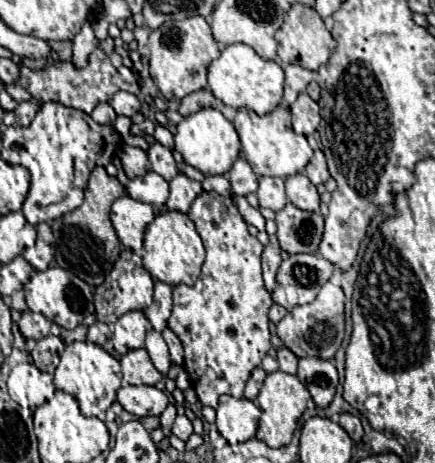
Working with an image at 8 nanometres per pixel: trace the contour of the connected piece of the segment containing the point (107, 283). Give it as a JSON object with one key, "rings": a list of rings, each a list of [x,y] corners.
{"rings":[[[124,249],[114,263],[112,271],[106,275],[104,283],[96,287],[94,291],[94,307],[96,307],[96,319],[102,323],[116,323],[124,313],[128,311],[142,311],[152,303],[152,275],[142,265],[142,257],[134,253],[132,249]]]}

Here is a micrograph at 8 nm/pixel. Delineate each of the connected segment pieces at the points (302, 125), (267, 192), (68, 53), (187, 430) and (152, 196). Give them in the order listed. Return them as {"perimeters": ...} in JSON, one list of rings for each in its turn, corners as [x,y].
{"perimeters":[[[[300,93],[298,99],[290,105],[292,127],[298,135],[312,135],[320,125],[320,107],[310,99],[308,93]]],[[[260,177],[260,187],[256,191],[260,207],[268,207],[272,211],[280,211],[286,205],[284,179],[280,177]]],[[[48,41],[50,47],[56,51],[59,59],[62,61],[70,61],[72,57],[71,41]]],[[[178,413],[178,415],[176,415],[176,421],[174,421],[174,425],[172,425],[172,433],[174,433],[176,437],[180,437],[182,441],[186,441],[186,439],[192,435],[192,423],[190,423],[190,419],[188,419],[184,413]]],[[[115,156],[113,164],[118,168],[117,178],[126,187],[128,195],[136,201],[150,203],[150,205],[164,205],[168,199],[168,181],[162,175],[156,175],[154,171],[148,171],[142,177],[129,179],[121,168],[120,159]]]]}

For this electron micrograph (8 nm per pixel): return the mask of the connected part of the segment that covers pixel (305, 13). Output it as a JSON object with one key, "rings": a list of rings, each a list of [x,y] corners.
{"rings":[[[294,3],[286,11],[284,23],[276,31],[276,41],[278,41],[280,61],[296,63],[296,65],[302,65],[302,67],[312,69],[312,71],[318,71],[318,67],[328,61],[328,57],[332,53],[332,47],[336,47],[336,41],[332,39],[330,31],[324,27],[324,21],[320,19],[320,15],[312,7],[306,7],[302,3]]]}

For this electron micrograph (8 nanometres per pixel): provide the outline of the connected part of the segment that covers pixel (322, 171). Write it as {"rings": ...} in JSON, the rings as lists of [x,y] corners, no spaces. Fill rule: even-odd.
{"rings":[[[320,149],[314,151],[314,157],[312,157],[310,163],[306,165],[306,175],[308,175],[308,179],[310,179],[314,185],[320,185],[320,183],[324,183],[324,181],[330,177],[328,167],[326,167],[326,157],[324,157],[324,153],[322,153]]]}

